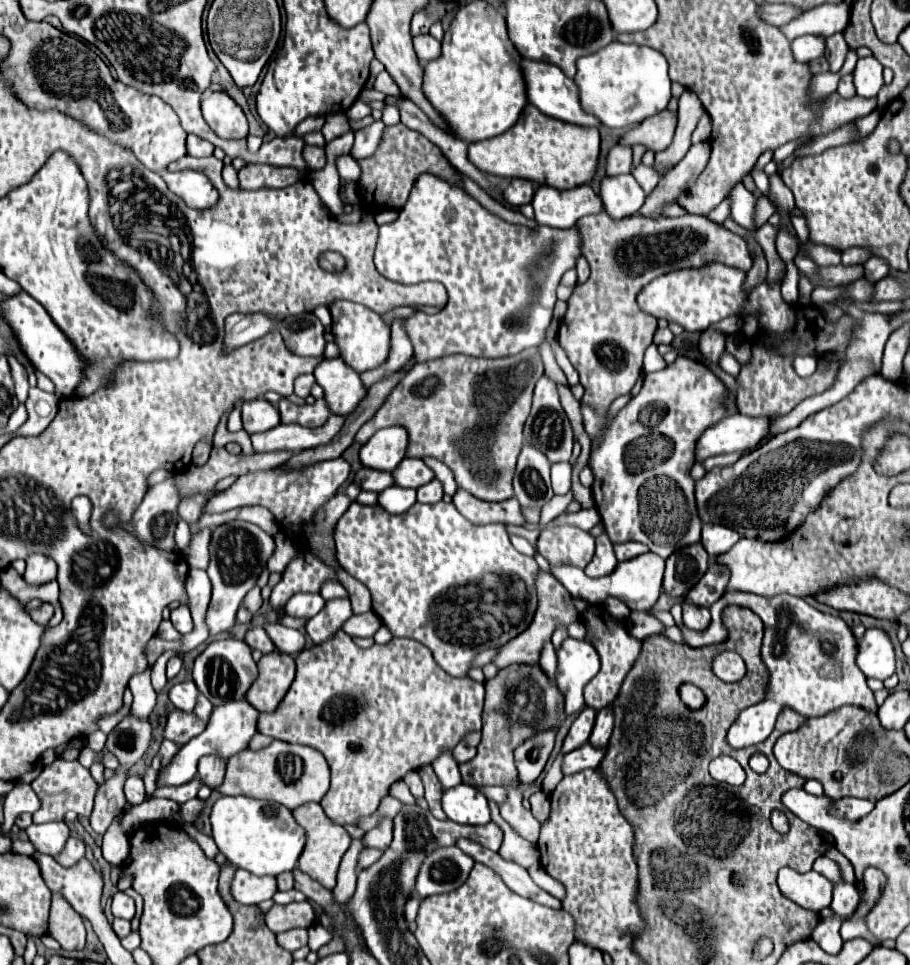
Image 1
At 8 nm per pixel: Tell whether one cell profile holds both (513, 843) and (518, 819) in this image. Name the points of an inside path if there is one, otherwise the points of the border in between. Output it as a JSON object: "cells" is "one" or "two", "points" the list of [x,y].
{"cells":"two","points":[[499,805],[500,814],[509,824],[509,827],[512,827],[514,832],[519,834],[524,840],[537,845]]}

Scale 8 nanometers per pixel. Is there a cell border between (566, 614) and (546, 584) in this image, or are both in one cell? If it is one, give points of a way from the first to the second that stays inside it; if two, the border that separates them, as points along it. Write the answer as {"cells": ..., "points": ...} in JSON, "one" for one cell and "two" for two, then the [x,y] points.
{"cells":"one","points":[[554,599]]}

